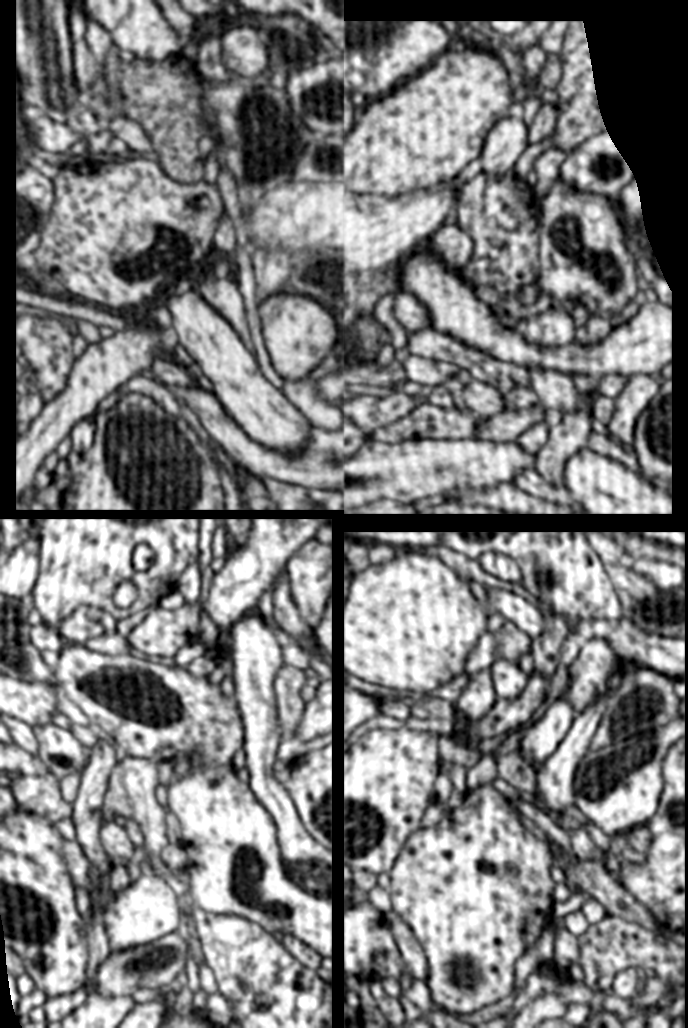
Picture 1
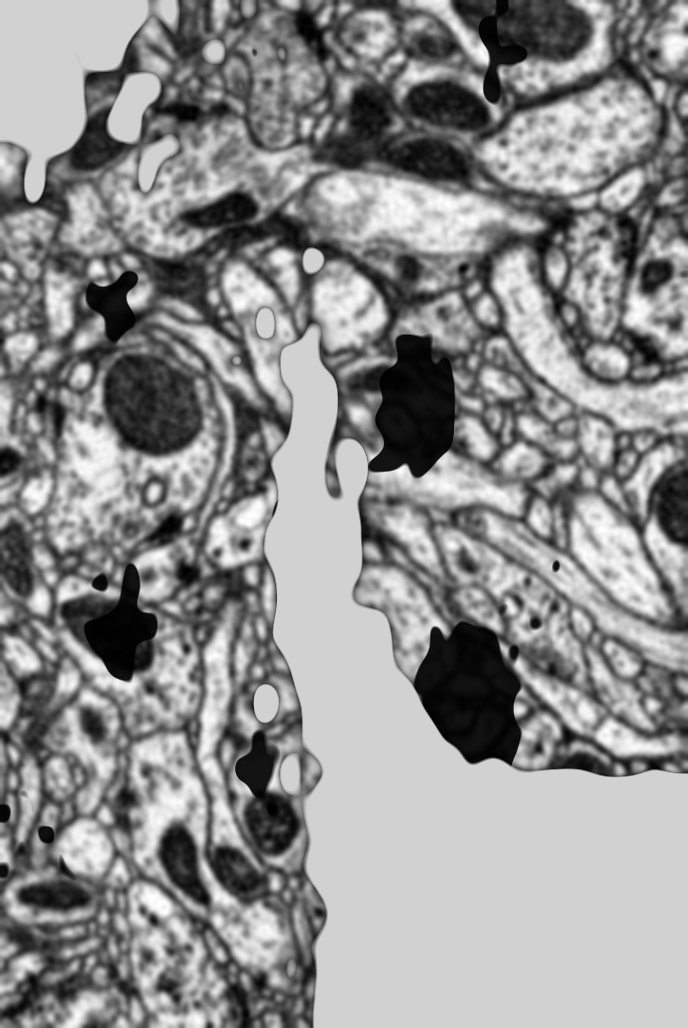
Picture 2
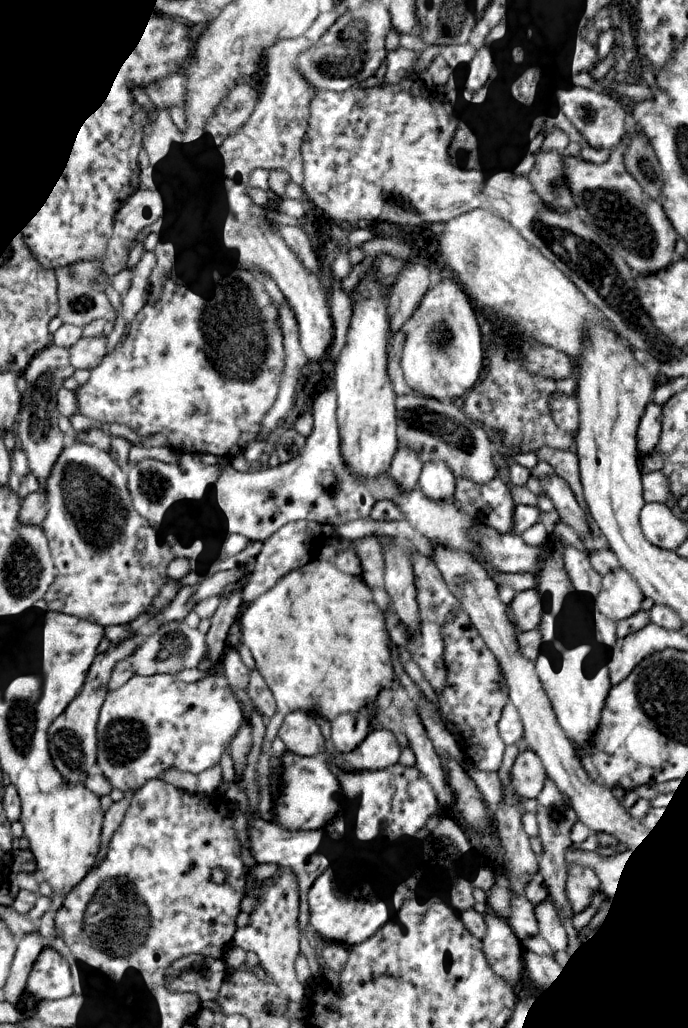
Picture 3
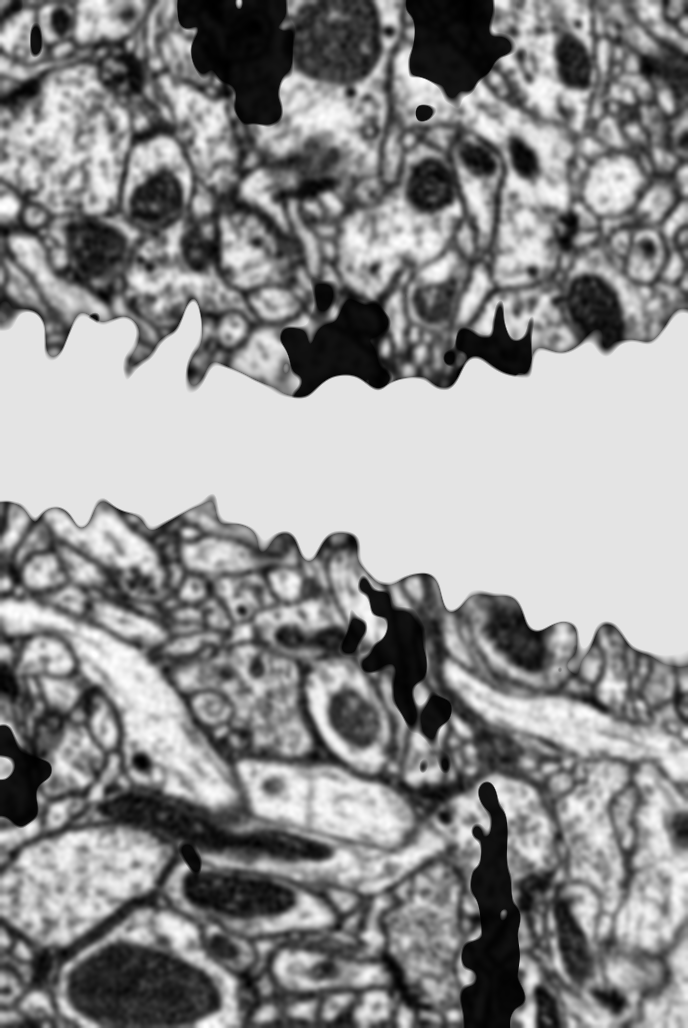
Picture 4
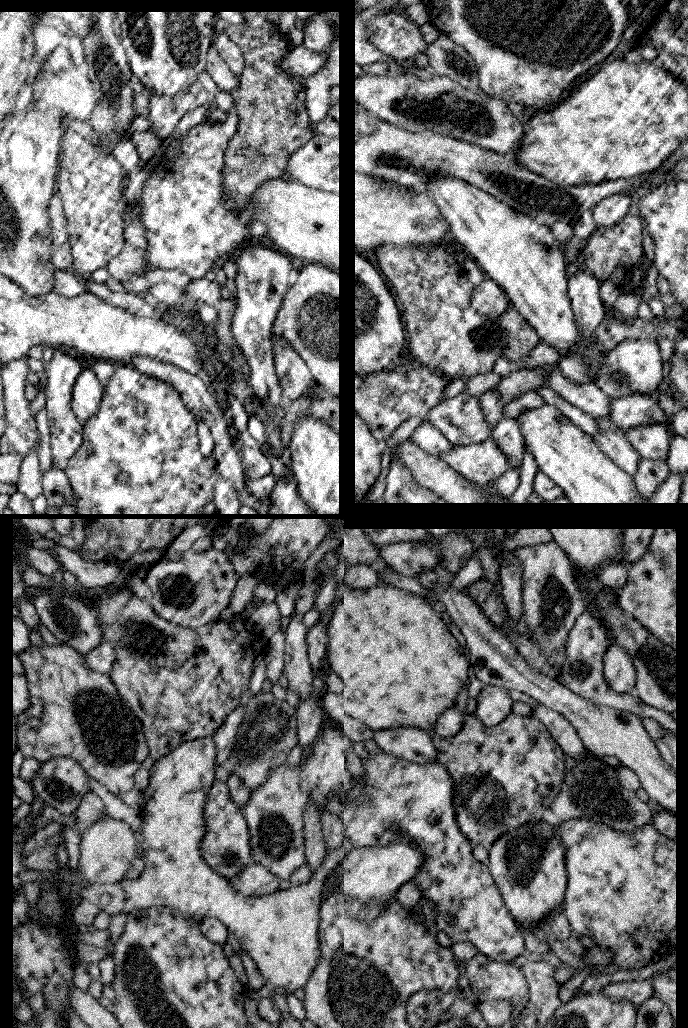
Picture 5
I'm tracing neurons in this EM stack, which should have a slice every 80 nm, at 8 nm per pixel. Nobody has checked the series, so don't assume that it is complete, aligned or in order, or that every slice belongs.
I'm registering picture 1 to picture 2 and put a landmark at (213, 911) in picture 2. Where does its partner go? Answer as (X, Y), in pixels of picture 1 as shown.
(291, 917)

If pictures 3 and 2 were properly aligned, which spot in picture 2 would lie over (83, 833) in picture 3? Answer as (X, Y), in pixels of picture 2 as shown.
(282, 933)

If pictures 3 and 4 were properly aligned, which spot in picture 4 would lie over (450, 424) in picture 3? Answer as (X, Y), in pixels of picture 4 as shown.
(305, 646)

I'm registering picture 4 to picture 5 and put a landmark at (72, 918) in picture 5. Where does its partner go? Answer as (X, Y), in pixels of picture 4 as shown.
(639, 115)

